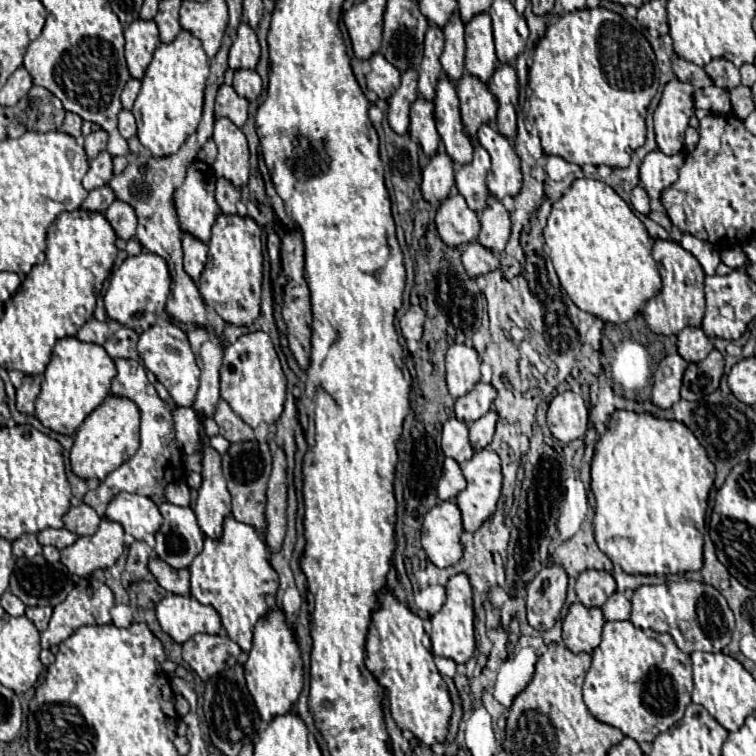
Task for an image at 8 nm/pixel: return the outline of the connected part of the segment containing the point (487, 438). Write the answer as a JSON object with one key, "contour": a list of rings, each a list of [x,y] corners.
{"contour":[[[488,412],[480,420],[468,424],[468,428],[470,428],[470,442],[472,442],[474,452],[480,452],[480,450],[490,446],[492,436],[494,436],[494,428],[496,428],[496,420],[498,420],[498,414],[496,412]]]}

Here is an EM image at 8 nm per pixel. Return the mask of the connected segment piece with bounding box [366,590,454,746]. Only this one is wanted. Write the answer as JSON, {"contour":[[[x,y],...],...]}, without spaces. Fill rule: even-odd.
{"contour":[[[392,592],[380,594],[380,608],[374,612],[372,628],[366,642],[366,666],[374,672],[376,680],[386,688],[390,696],[392,718],[398,728],[410,730],[422,744],[442,744],[448,734],[450,716],[454,704],[440,672],[436,670],[434,656],[424,644],[424,624],[408,610],[406,604],[398,602]]]}

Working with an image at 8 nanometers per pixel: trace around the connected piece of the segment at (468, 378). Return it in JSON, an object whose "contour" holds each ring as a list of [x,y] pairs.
{"contour":[[[452,344],[446,352],[446,384],[454,398],[470,392],[480,380],[478,352],[466,344]]]}

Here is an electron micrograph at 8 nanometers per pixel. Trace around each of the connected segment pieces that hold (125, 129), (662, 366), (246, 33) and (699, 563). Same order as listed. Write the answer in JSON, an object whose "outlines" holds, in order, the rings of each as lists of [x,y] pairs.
{"outlines":[[[[124,108],[120,110],[120,114],[118,114],[118,130],[120,130],[122,138],[126,138],[126,140],[136,134],[136,120],[134,120],[130,110],[124,110]]],[[[670,354],[660,360],[654,372],[652,386],[652,402],[658,408],[670,408],[674,402],[680,400],[680,386],[686,366],[688,362],[680,354]]],[[[240,22],[238,26],[238,38],[234,40],[232,48],[230,48],[230,68],[238,70],[238,68],[256,68],[260,58],[260,44],[256,38],[256,32],[246,24]]],[[[616,410],[610,416],[608,428],[606,432],[600,436],[596,448],[594,448],[594,458],[592,458],[592,480],[590,480],[590,488],[592,494],[596,498],[596,510],[594,510],[594,530],[596,530],[596,544],[600,546],[600,550],[616,564],[620,566],[624,572],[630,574],[678,574],[678,572],[690,572],[690,570],[700,570],[703,566],[703,544],[704,534],[706,531],[706,509],[708,508],[708,494],[710,488],[714,484],[716,478],[716,470],[714,464],[710,462],[710,458],[706,456],[706,450],[702,448],[702,444],[696,440],[696,436],[682,424],[676,420],[664,420],[664,418],[656,418],[650,412],[628,412],[628,410]]]]}

